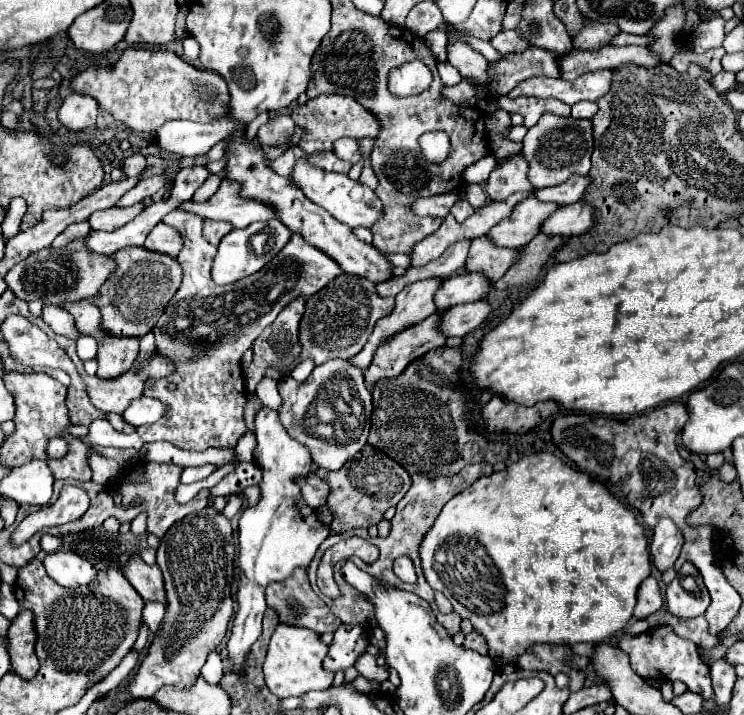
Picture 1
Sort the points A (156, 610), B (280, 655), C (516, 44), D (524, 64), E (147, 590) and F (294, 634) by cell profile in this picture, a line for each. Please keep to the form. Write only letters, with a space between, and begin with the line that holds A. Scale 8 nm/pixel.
A
B F
C
D
E

